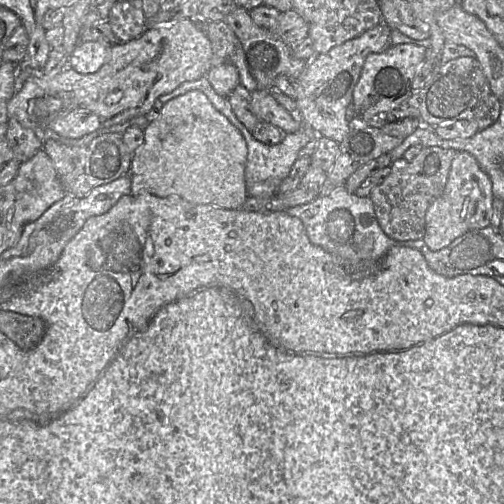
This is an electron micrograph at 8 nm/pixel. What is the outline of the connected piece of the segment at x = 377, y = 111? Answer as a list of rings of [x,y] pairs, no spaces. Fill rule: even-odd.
[[[414,44],[394,45],[381,53],[369,55],[363,65],[360,79],[353,92],[356,117],[362,122],[371,121],[378,115],[398,109],[413,94],[415,76],[426,60],[427,49]]]

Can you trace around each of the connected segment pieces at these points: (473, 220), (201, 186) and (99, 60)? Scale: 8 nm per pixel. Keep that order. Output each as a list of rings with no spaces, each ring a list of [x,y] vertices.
[[[458,152],[452,161],[443,194],[426,214],[425,244],[432,251],[439,251],[467,232],[489,226],[493,217],[493,200],[489,176],[480,168],[474,156],[468,152]]]
[[[189,91],[166,102],[159,118],[148,122],[144,143],[133,154],[130,168],[131,194],[152,194],[160,198],[180,197],[193,204],[224,209],[241,209],[248,197],[245,168],[248,148],[241,132],[208,100],[201,91]]]
[[[106,41],[79,42],[67,66],[80,74],[94,73],[107,61],[111,47]]]

